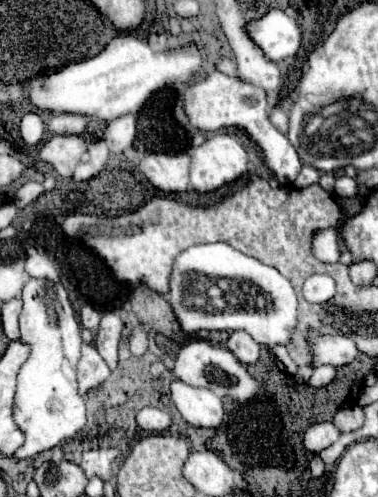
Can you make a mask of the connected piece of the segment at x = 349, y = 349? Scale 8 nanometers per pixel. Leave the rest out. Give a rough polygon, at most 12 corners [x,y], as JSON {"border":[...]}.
{"border":[[311,332],[313,364],[345,366],[359,350],[347,336]]}

